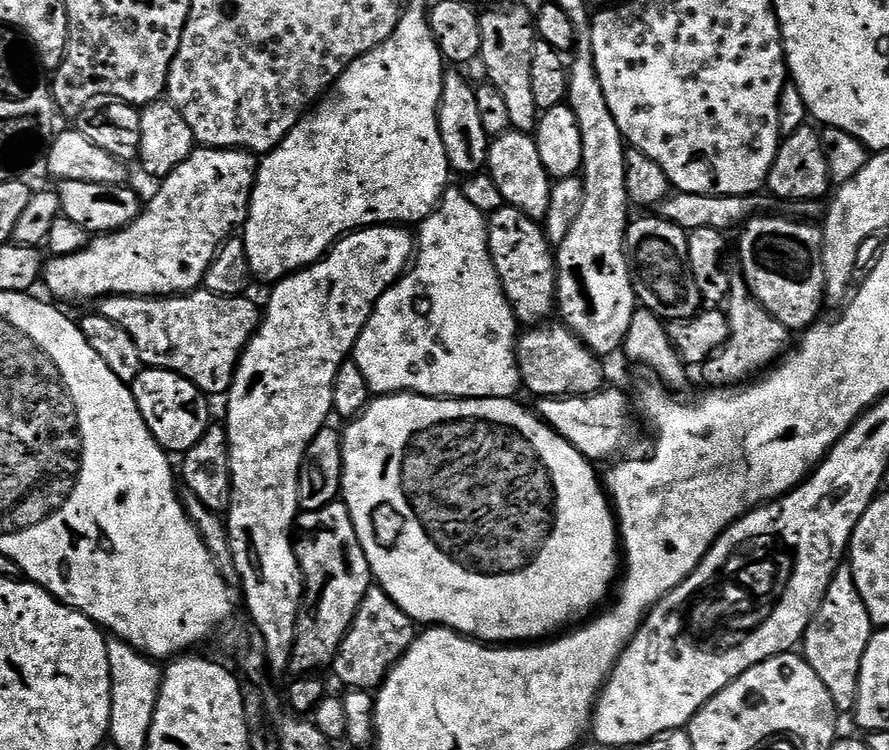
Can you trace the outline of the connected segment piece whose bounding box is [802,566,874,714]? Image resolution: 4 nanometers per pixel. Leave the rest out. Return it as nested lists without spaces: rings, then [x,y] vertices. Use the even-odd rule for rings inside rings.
[[[841,566],[834,574],[830,590],[826,590],[826,598],[822,598],[822,606],[818,606],[802,641],[804,661],[814,670],[814,674],[818,674],[818,678],[822,678],[822,686],[830,690],[837,713],[851,713],[855,709],[862,654],[866,654],[873,631],[866,602],[862,602],[862,594],[858,594],[858,586],[854,586],[852,569]]]

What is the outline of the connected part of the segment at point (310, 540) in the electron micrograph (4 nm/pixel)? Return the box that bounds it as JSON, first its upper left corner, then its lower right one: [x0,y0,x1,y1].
[291,502,374,674]

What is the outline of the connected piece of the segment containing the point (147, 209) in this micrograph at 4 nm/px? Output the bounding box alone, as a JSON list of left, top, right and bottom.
[42,146,258,304]

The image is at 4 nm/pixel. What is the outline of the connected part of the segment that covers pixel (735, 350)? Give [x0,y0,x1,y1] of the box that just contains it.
[698,278,790,390]

